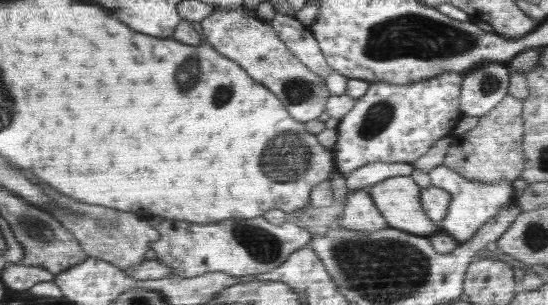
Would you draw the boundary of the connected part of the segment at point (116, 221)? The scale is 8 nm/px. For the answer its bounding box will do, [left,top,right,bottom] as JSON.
[28,174,158,269]

